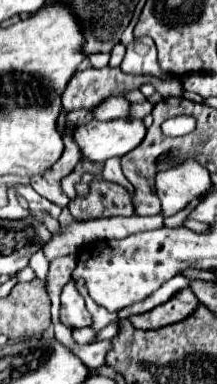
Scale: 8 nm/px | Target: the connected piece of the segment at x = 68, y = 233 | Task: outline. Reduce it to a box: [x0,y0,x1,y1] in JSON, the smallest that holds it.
[44,213,162,261]

